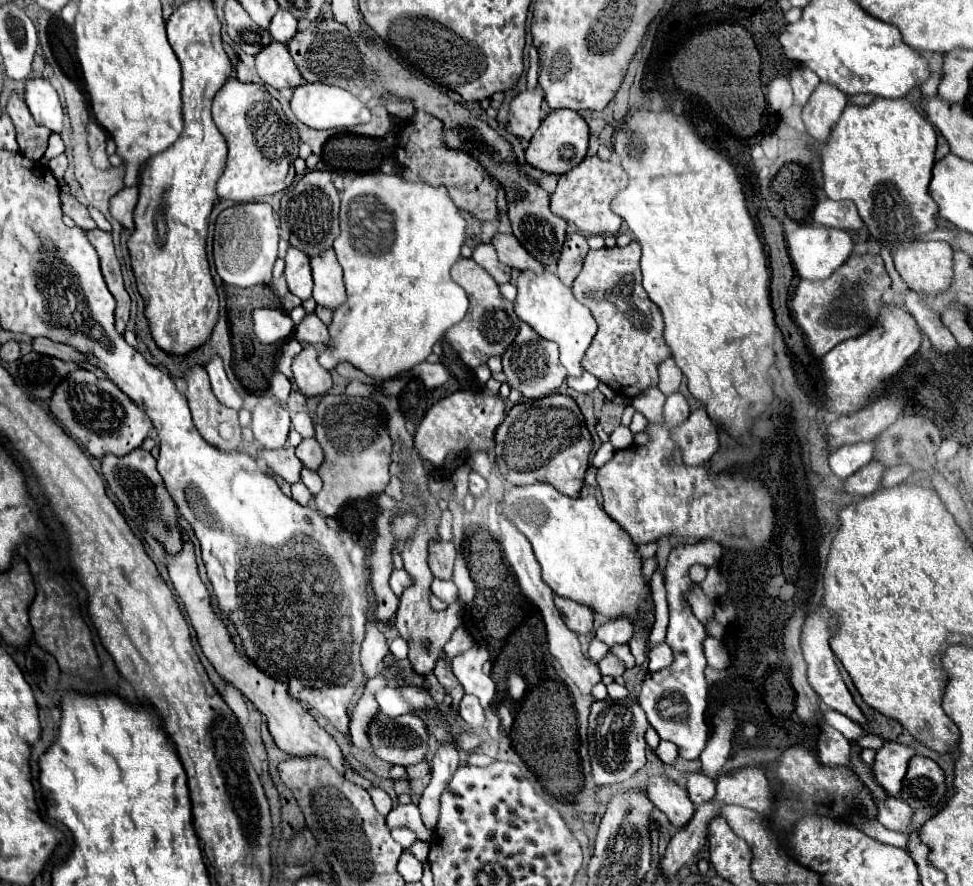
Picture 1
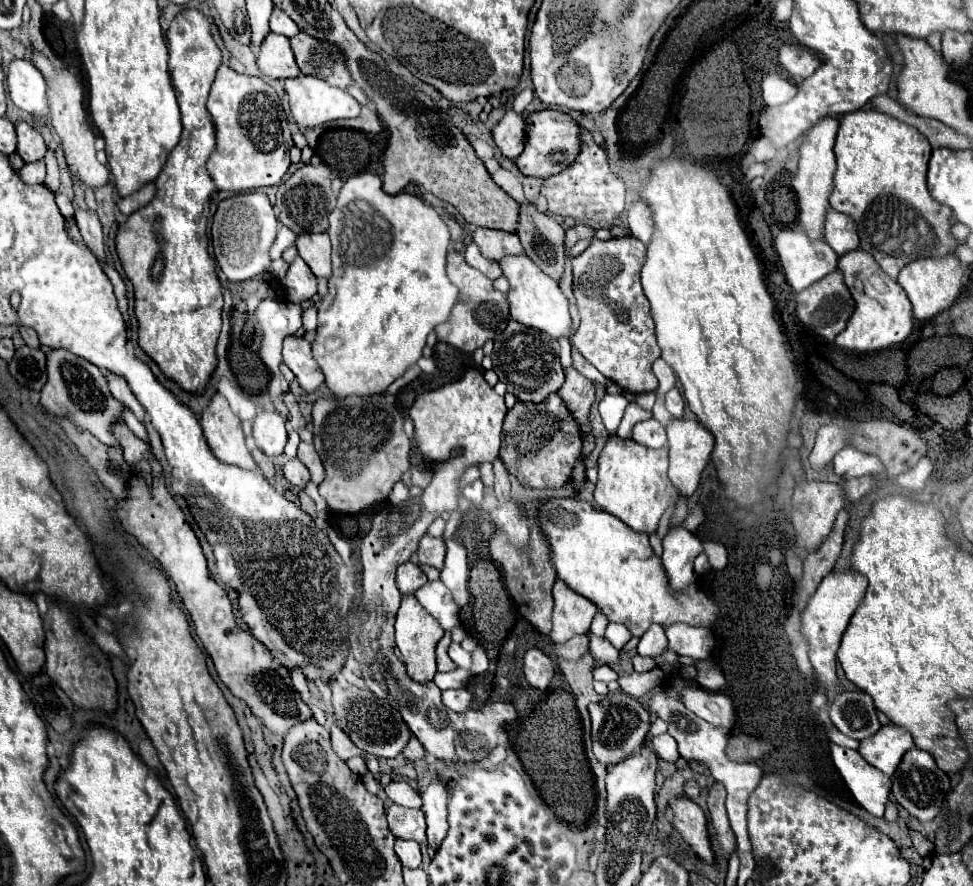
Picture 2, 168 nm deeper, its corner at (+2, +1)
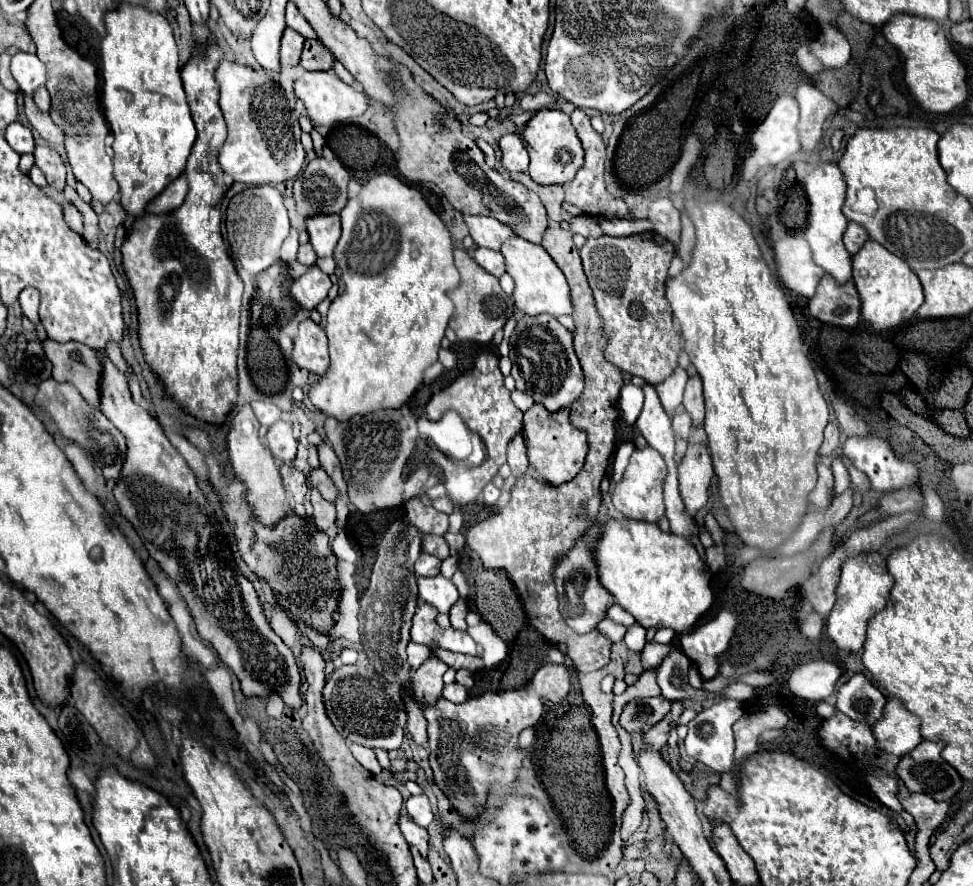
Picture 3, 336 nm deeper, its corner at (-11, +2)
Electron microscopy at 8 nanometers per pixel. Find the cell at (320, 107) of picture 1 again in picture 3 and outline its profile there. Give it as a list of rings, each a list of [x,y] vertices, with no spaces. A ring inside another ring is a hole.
[[[304,71],[294,81],[294,93],[296,93],[298,99],[304,101],[306,109],[308,109],[308,117],[312,119],[314,125],[334,125],[338,121],[362,115],[366,111],[366,107],[368,107],[366,97],[360,91],[346,85],[344,81],[340,81],[330,71]]]

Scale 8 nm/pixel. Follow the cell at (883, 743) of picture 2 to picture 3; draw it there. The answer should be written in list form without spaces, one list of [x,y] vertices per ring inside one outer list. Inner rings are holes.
[[[888,695],[882,719],[874,725],[874,735],[884,751],[902,757],[922,741],[920,719],[898,697]]]

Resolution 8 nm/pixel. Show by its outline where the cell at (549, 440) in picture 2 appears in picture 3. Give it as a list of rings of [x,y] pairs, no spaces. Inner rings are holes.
[[[534,403],[524,413],[522,433],[524,433],[526,447],[528,447],[530,467],[536,471],[536,475],[540,479],[544,479],[552,485],[562,485],[566,481],[572,481],[580,473],[580,469],[584,465],[586,451],[588,451],[588,443],[586,443],[584,431],[570,425],[568,409],[558,411],[558,413],[548,413],[544,407]]]

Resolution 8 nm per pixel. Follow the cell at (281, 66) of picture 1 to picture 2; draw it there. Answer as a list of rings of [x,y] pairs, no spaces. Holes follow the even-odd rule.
[[[269,34],[261,50],[257,54],[257,66],[263,76],[273,78],[273,80],[285,80],[285,78],[297,78],[301,74],[293,50],[289,46],[289,38],[279,36],[279,34]]]

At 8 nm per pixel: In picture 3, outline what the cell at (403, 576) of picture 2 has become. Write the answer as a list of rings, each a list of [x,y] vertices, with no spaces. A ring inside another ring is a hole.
[[[422,553],[414,565],[414,571],[420,577],[434,577],[440,573],[440,565],[442,565],[442,559],[428,555],[428,553]]]

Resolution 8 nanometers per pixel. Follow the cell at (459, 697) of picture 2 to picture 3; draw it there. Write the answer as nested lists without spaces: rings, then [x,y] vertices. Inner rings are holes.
[[[450,683],[450,685],[444,687],[442,697],[446,697],[446,699],[452,701],[452,703],[464,703],[464,701],[468,699],[468,691],[466,691],[466,687],[462,687],[460,683]]]

